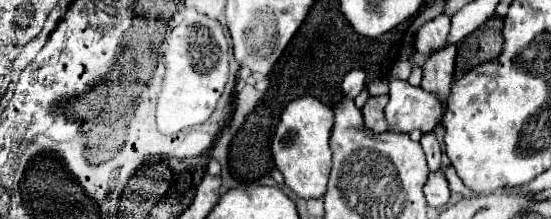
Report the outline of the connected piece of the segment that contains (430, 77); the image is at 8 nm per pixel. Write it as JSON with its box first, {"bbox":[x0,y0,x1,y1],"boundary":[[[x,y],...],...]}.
{"bbox":[421,45,457,111],"boundary":[[[447,45],[445,49],[433,53],[423,65],[421,87],[429,93],[437,93],[437,97],[441,99],[443,111],[447,105],[447,97],[451,93],[451,83],[455,73],[455,55],[457,55],[457,45]]]}

